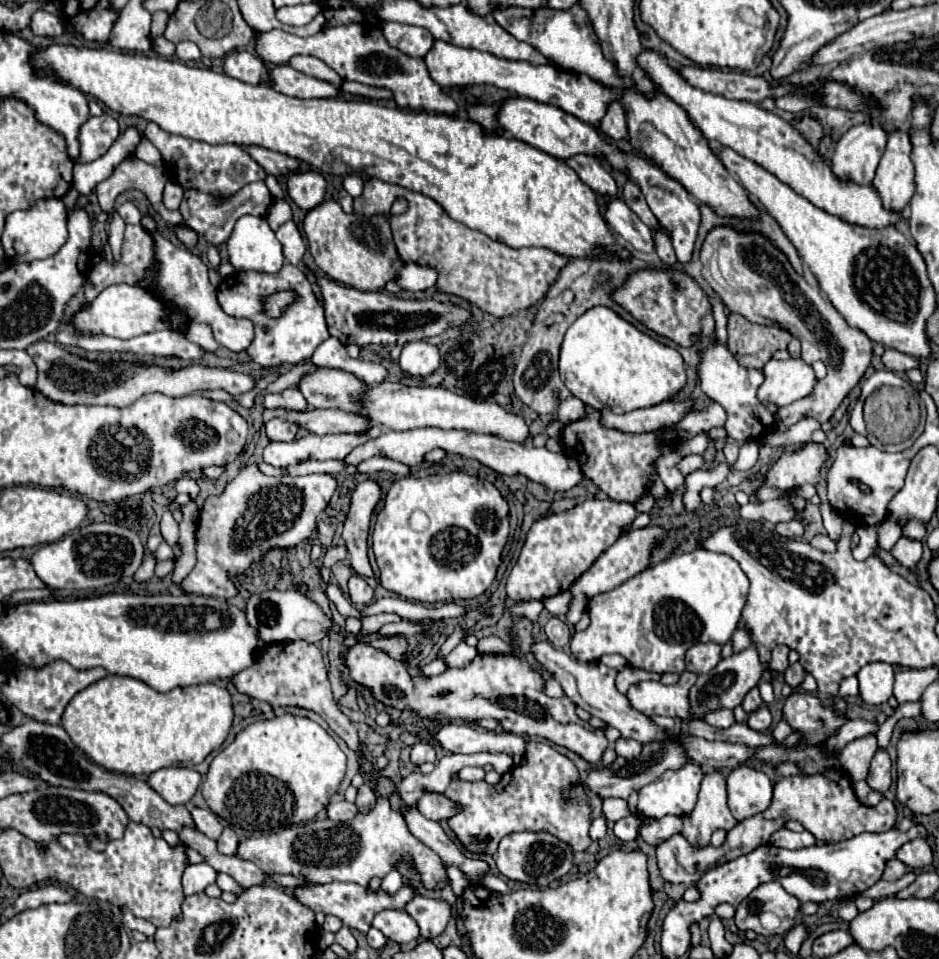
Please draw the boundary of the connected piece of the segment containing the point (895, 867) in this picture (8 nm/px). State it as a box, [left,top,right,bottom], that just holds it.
[882,859,908,881]

